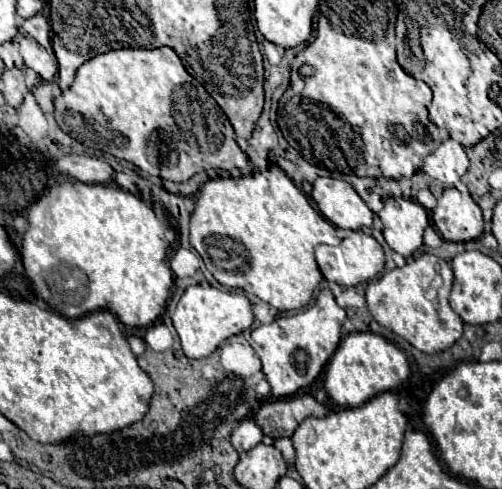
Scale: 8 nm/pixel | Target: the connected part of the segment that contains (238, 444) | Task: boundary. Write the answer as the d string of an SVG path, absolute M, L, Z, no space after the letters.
M244 420L244 422L240 422L238 428L232 432L230 442L232 442L232 446L234 446L234 450L236 450L238 454L244 454L244 452L248 452L250 448L254 448L256 444L260 444L262 436L264 436L264 434L262 434L262 430L258 428L256 422Z

